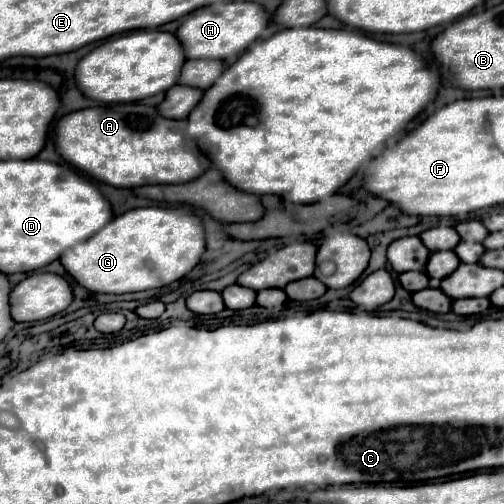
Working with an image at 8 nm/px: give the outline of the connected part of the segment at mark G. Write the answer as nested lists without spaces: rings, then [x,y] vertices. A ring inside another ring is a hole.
[[[134,208],[128,210],[86,242],[80,242],[60,256],[66,272],[88,292],[126,294],[166,286],[186,276],[206,250],[204,228],[186,208]]]

